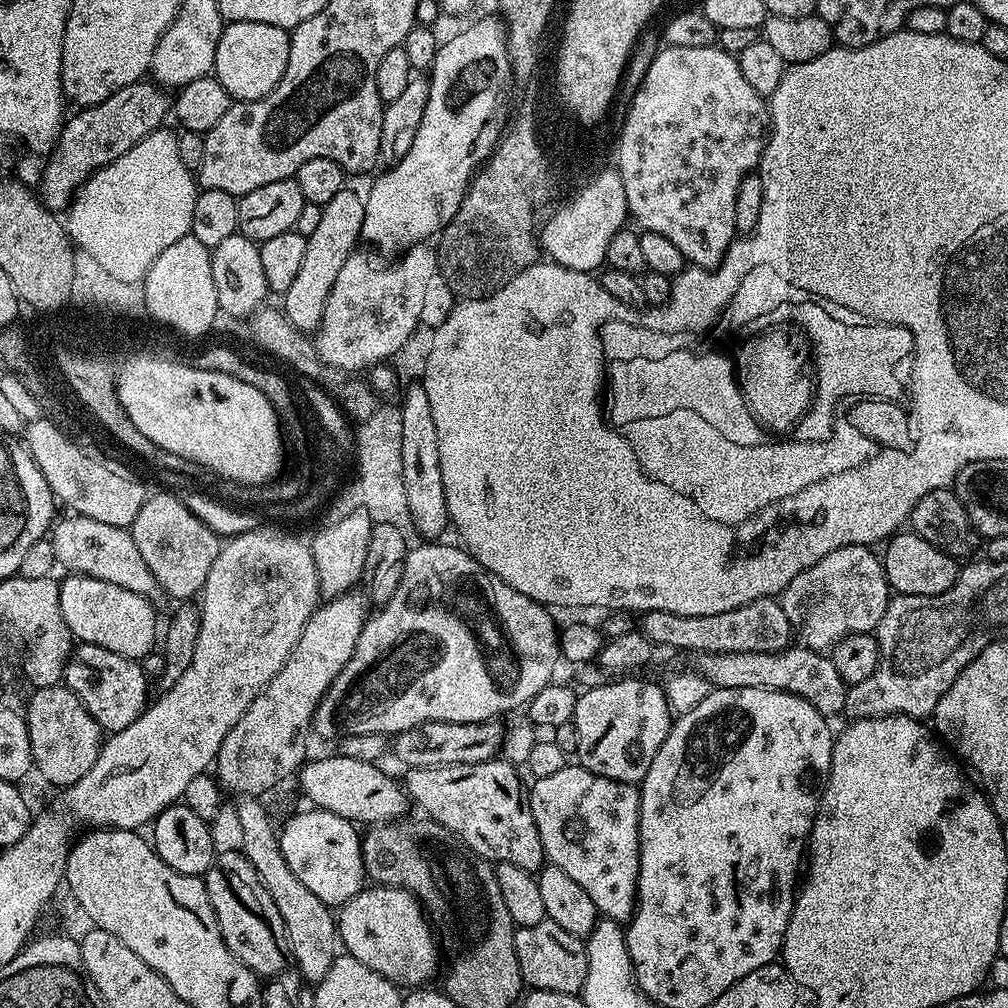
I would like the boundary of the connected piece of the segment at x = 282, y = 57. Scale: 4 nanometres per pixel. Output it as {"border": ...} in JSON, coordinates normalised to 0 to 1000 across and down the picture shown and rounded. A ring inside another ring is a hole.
{"border":[[[264,22],[223,23],[222,33],[216,38],[212,74],[216,82],[226,90],[231,100],[259,99],[278,84],[280,73],[288,54],[287,33]]]}

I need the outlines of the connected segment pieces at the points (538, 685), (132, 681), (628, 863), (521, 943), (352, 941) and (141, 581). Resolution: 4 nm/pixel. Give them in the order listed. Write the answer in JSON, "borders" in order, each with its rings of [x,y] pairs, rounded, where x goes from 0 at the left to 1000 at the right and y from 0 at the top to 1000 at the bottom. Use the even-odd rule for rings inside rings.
{"borders":[[[[440,538],[417,539],[421,540],[405,545],[399,565],[399,577],[395,577],[395,585],[391,585],[389,592],[366,610],[355,633],[355,641],[351,641],[351,649],[347,649],[347,657],[339,661],[335,673],[331,673],[323,688],[313,697],[313,706],[310,709],[310,726],[313,729],[332,735],[339,730],[362,730],[372,726],[396,728],[414,722],[416,718],[427,716],[479,718],[481,714],[498,712],[502,706],[508,706],[511,702],[519,703],[528,695],[530,688],[534,688],[534,685],[538,685],[546,678],[547,671],[544,670],[551,665],[552,655],[557,654],[554,618],[552,619],[551,613],[547,611],[549,608],[534,596],[522,593],[522,589],[514,589],[514,585],[502,581],[498,573],[483,567],[459,543],[451,544],[448,540],[437,540]]],[[[76,638],[67,653],[67,660],[63,662],[63,682],[68,683],[71,688],[85,700],[85,704],[97,716],[97,720],[104,727],[110,728],[117,724],[125,724],[129,716],[137,713],[149,697],[147,680],[149,675],[144,671],[140,660],[134,655],[113,649],[113,645],[105,645],[101,641]]],[[[561,760],[543,772],[528,774],[522,793],[538,831],[543,856],[558,859],[558,863],[562,863],[562,867],[565,867],[565,871],[569,871],[569,875],[581,883],[581,888],[589,894],[596,910],[612,915],[626,913],[631,903],[631,876],[635,858],[634,781],[590,770],[585,764],[574,760]]],[[[541,912],[534,919],[512,921],[508,930],[514,946],[514,958],[521,977],[528,982],[574,985],[583,965],[583,942],[580,934],[569,927],[562,927],[558,919]]],[[[396,879],[362,880],[335,905],[335,933],[340,943],[394,978],[421,978],[432,966],[437,944],[429,925],[430,918],[417,894]]],[[[71,510],[68,513],[60,518],[58,516],[50,528],[56,557],[62,563],[65,563],[64,566],[74,570],[100,573],[101,576],[108,576],[125,585],[141,589],[152,597],[158,596],[157,593],[160,594],[161,588],[156,574],[142,557],[130,527],[108,522],[103,518],[97,518],[96,515],[84,512]]]]}

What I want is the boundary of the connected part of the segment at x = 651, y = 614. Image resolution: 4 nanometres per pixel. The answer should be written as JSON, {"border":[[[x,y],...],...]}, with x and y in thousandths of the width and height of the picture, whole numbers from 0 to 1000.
{"border":[[[761,591],[749,594],[740,601],[730,602],[728,605],[717,606],[716,609],[704,609],[703,611],[678,611],[677,609],[665,609],[661,605],[645,605],[638,608],[633,615],[633,625],[649,641],[655,639],[659,643],[681,643],[690,646],[690,649],[700,647],[773,647],[785,640],[788,624],[780,612],[779,603],[773,594]]]}

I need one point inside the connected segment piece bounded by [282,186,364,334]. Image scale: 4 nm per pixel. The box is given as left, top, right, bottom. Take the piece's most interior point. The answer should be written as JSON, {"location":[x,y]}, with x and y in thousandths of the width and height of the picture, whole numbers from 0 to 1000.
{"location":[330,240]}

